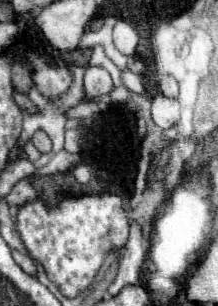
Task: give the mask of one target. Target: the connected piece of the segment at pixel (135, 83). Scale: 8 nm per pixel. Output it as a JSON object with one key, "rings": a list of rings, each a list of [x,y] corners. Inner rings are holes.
{"rings":[[[131,71],[121,73],[121,75],[123,75],[123,85],[125,85],[131,93],[137,93],[137,95],[145,95],[145,93],[147,93],[141,75],[135,75],[135,73],[131,73]]]}

